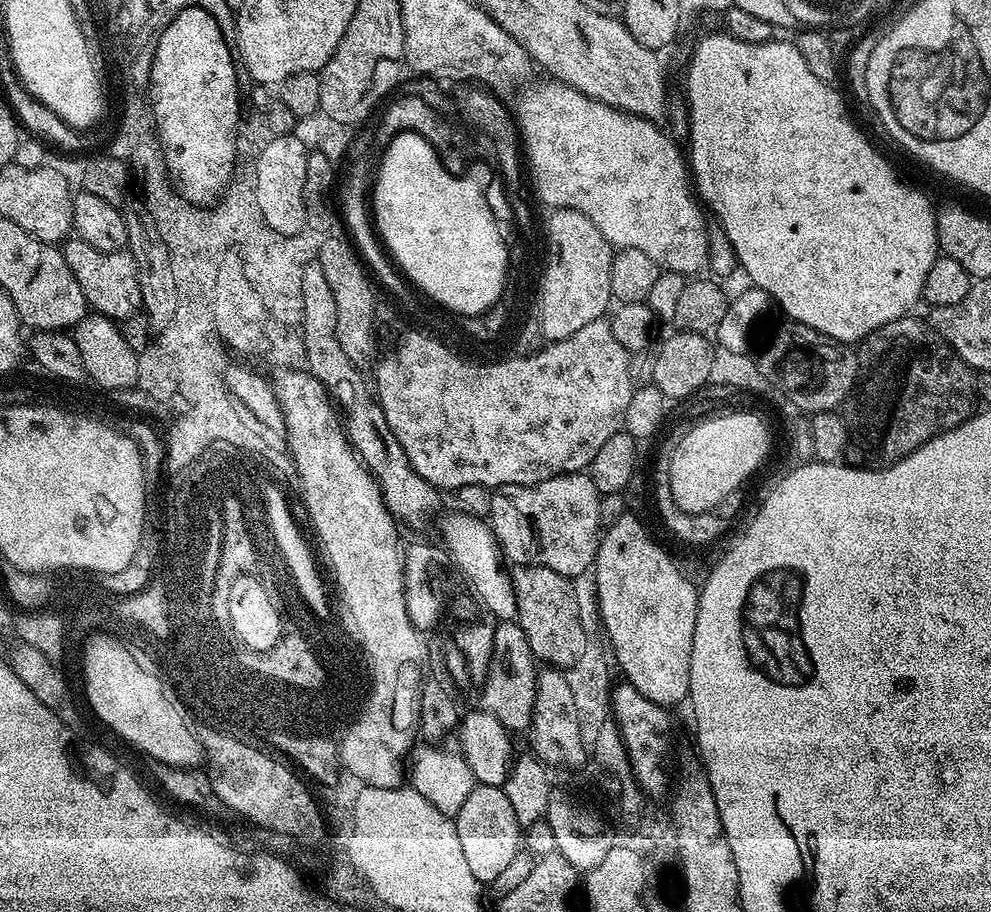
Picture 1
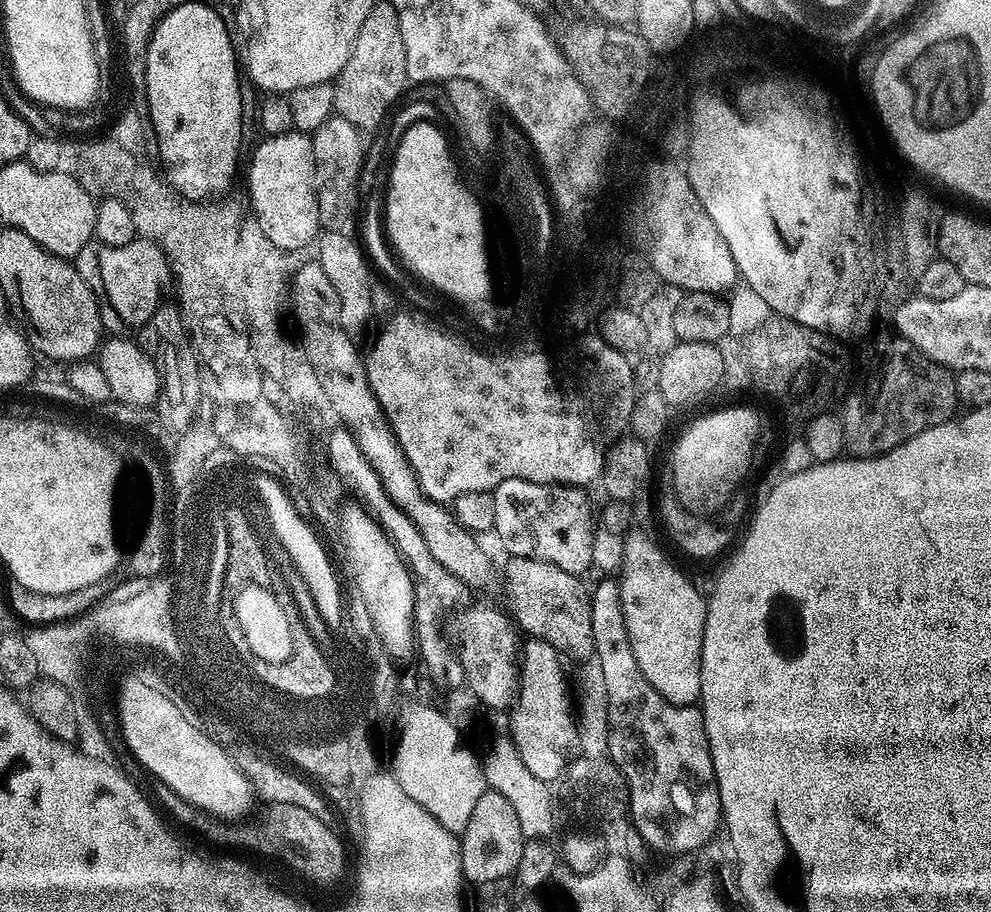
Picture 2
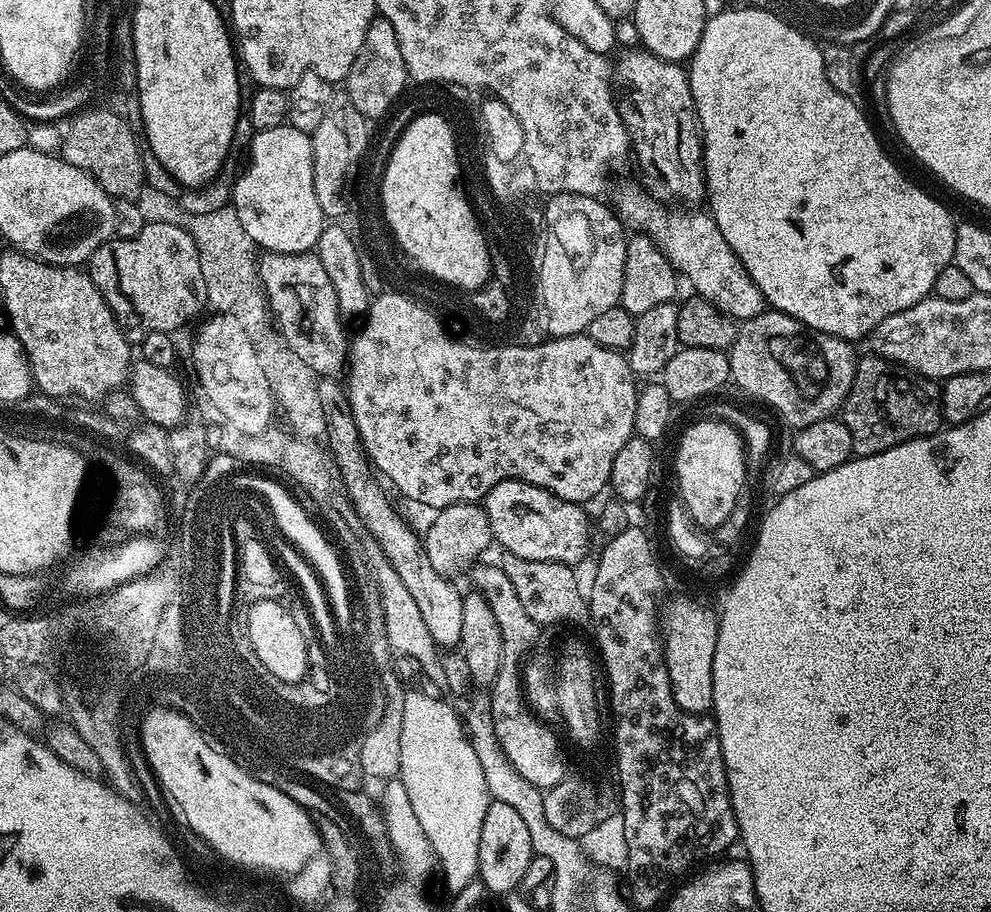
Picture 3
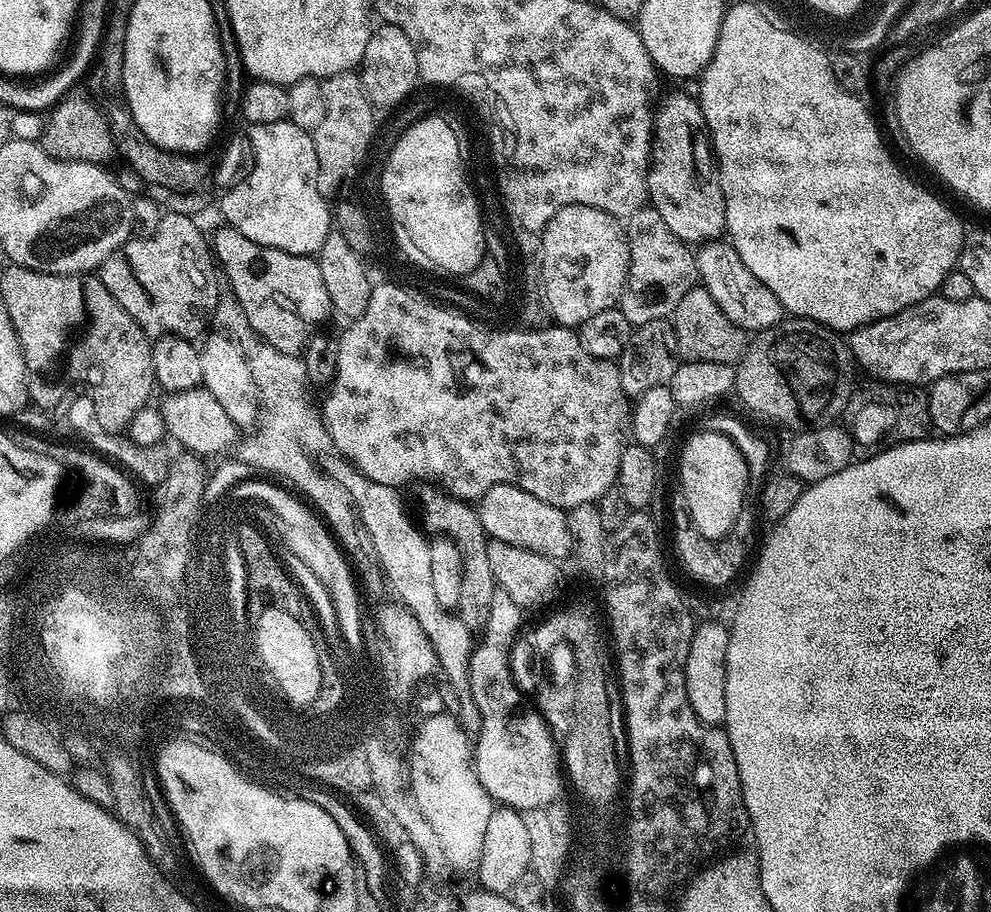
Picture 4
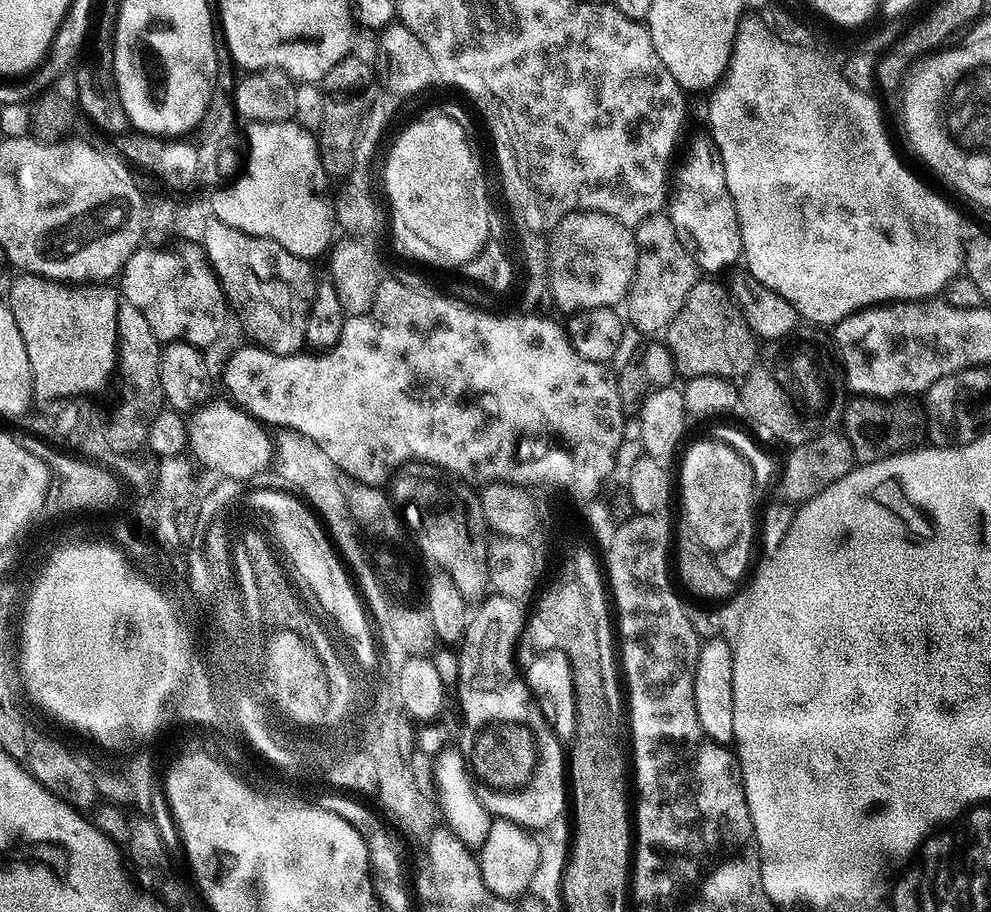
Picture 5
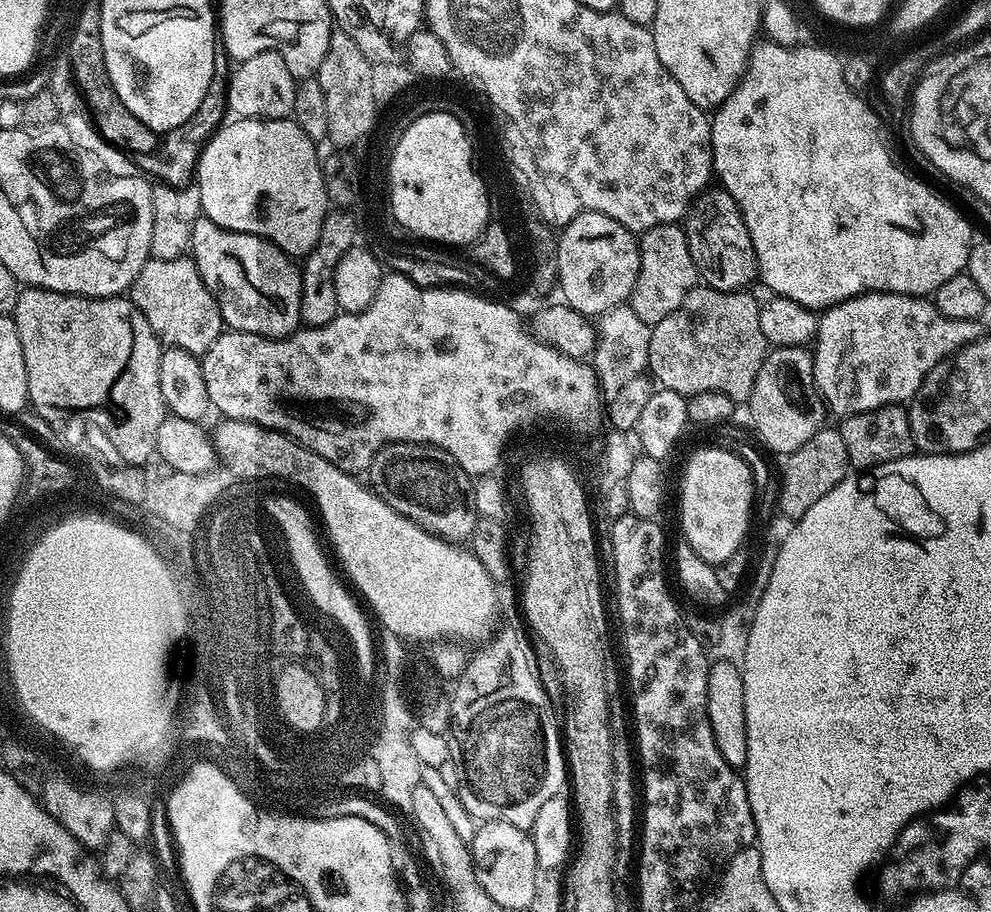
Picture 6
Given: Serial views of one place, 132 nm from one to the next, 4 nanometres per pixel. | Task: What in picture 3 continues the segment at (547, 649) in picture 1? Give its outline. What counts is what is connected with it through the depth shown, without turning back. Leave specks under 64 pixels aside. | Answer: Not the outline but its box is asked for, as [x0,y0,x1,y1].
[498,551,588,626]

